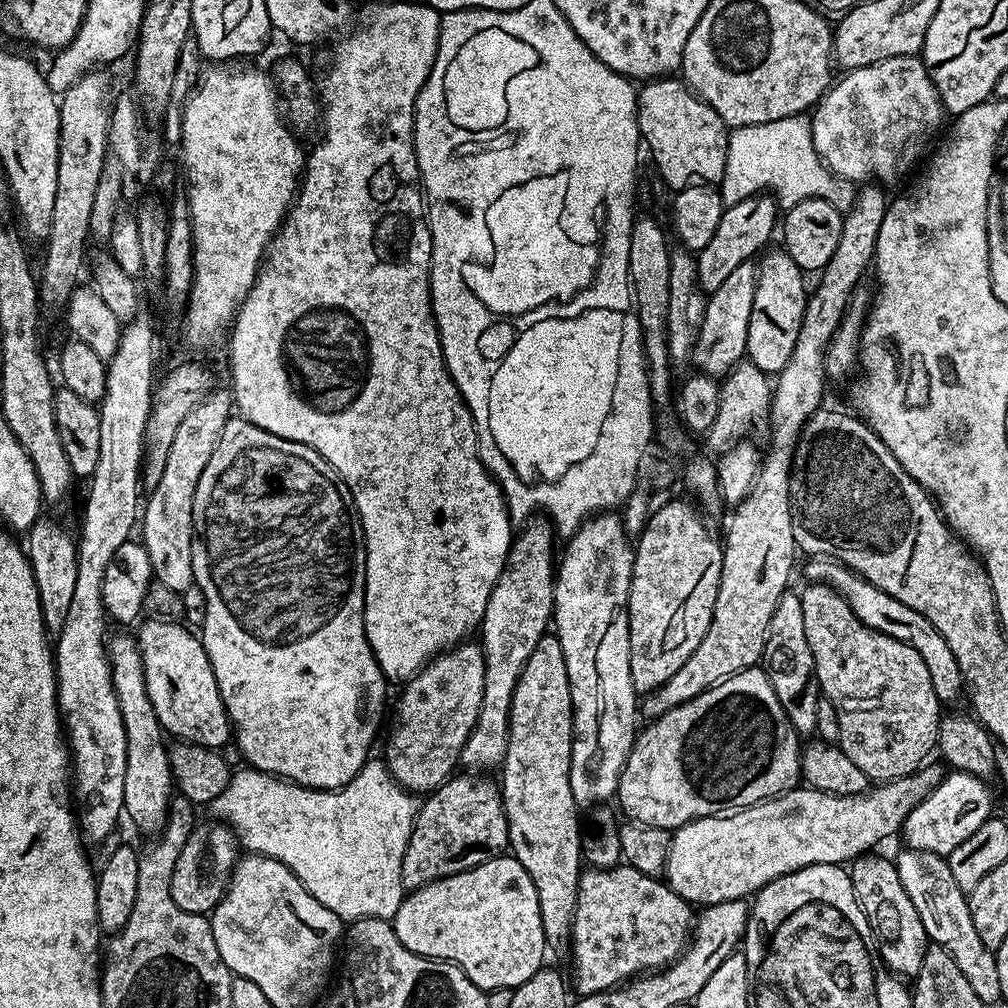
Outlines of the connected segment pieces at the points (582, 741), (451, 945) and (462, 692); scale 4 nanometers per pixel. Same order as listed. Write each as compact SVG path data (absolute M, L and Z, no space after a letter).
M615 511L598 512L588 517L574 535L567 537L564 557L559 557L558 567L554 572L554 635L560 640L562 654L566 658L566 674L570 678L570 698L572 699L572 765L570 766L570 790L574 794L574 802L581 809L588 810L593 806L603 805L608 799L617 795L620 787L620 775L628 761L638 732L636 728L636 712L638 716L638 694L630 678L630 638L628 637L628 599L630 598L630 582L632 581L632 557L634 544L624 528L624 521Z
M511 854L496 856L492 860L487 860L478 866L468 868L464 872L442 876L439 880L430 882L426 886L411 889L405 895L403 902L398 906L398 910L390 923L398 934L398 942L402 942L402 946L406 946L406 950L410 950L419 956L428 956L431 960L448 960L452 964L456 964L464 971L466 978L470 978L470 982L474 982L485 990L493 988L510 988L515 990L521 984L525 984L545 963L544 952L546 953L546 945L544 942L544 931L542 930L542 918L538 910L538 890L534 890L534 882L530 882L530 874L526 874L522 862L518 862L515 856Z
M461 642L441 652L428 661L418 675L403 685L404 693L396 704L396 725L393 726L392 733L388 736L388 745L382 753L390 774L403 788L413 794L428 794L457 771L462 746L466 746L466 738L470 738L478 722L478 712L482 710L482 690L485 686L484 649L476 642Z

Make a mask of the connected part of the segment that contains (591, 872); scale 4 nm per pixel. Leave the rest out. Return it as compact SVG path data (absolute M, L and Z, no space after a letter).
M623 862L615 868L589 867L581 871L570 945L577 993L589 996L605 992L607 988L617 987L641 974L668 967L684 951L693 927L693 905L683 900L663 879L642 874Z

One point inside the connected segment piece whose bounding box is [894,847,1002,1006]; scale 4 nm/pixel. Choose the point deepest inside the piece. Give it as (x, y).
(943, 906)

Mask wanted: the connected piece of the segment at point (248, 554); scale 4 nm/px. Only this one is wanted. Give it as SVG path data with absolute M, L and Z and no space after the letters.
M229 418L214 454L210 454L210 462L206 462L206 470L202 470L202 478L198 478L192 531L194 584L202 590L202 594L206 594L206 618L202 625L204 649L210 658L210 666L232 724L234 744L240 749L241 757L260 772L282 776L307 788L346 786L370 759L368 747L376 740L384 699L390 688L374 658L364 629L364 531L346 482L336 468L310 446L297 440L278 438L246 419Z

